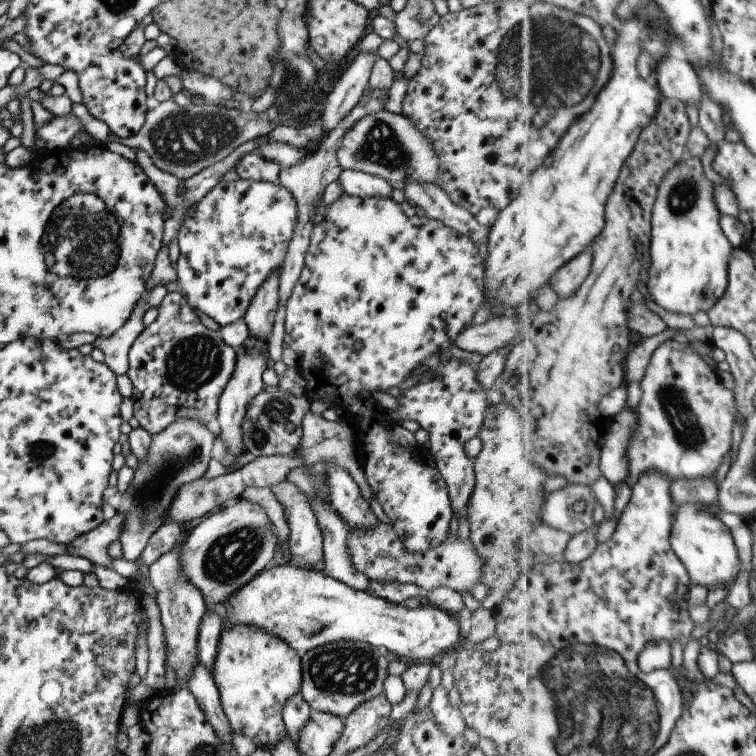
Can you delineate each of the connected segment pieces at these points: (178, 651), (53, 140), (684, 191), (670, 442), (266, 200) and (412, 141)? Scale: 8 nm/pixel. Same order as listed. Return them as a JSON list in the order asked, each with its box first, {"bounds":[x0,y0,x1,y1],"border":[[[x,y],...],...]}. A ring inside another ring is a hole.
[{"bounds":[148,542,207,687],"border":[[[179,542],[171,552],[162,554],[148,566],[149,584],[155,590],[155,602],[157,602],[162,626],[162,637],[165,638],[164,661],[171,666],[175,680],[185,687],[189,674],[195,666],[197,654],[197,628],[201,624],[201,616],[207,610],[203,604],[202,591],[193,586],[185,574],[181,572],[179,564],[179,550],[182,542]]]},{"bounds":[34,113,83,150],"border":[[[73,113],[55,116],[41,124],[39,128],[34,129],[34,134],[45,144],[44,150],[55,150],[59,148],[68,148],[68,143],[75,134],[83,132],[83,126]]]},{"bounds":[646,155,735,317],"border":[[[686,155],[669,175],[665,176],[657,195],[657,202],[654,202],[650,279],[646,285],[652,300],[667,312],[689,314],[691,317],[699,312],[708,312],[729,288],[729,260],[735,248],[731,246],[731,242],[719,226],[719,217],[723,214],[717,208],[713,190],[715,184],[705,178],[701,160]],[[709,288],[713,290],[711,296],[707,294]]]},{"bounds":[629,340,738,486],"border":[[[668,340],[654,350],[640,388],[642,397],[635,407],[637,426],[629,440],[629,485],[634,486],[643,474],[651,470],[661,470],[675,481],[713,476],[731,452],[735,418],[738,416],[734,391],[723,386],[715,374],[715,368],[711,369],[689,343]]]},{"bounds":[175,178,297,327],"border":[[[238,178],[221,182],[198,200],[195,210],[185,218],[177,232],[179,256],[175,262],[177,286],[186,303],[195,310],[209,316],[220,327],[243,318],[251,296],[269,278],[275,268],[281,268],[291,240],[297,218],[297,206],[293,196],[277,181],[255,182]]]},{"bounds":[335,109,439,184],"border":[[[385,109],[377,110],[359,118],[341,138],[335,150],[335,162],[339,168],[361,171],[381,177],[387,182],[423,182],[435,184],[439,178],[439,160],[429,140],[402,114],[391,114]]]}]

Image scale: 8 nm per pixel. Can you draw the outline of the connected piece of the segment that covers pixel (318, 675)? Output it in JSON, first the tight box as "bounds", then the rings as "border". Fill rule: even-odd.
{"bounds":[300,640,389,719],"border":[[[344,640],[316,646],[300,657],[301,698],[312,711],[343,719],[359,704],[384,694],[383,680],[389,676],[388,661],[384,651],[364,642]]]}

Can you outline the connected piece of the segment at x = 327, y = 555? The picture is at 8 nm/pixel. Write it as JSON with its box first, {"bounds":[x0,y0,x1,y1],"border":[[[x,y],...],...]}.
{"bounds":[309,490,368,592],"border":[[[319,490],[309,500],[309,506],[317,518],[317,526],[322,534],[323,574],[341,581],[353,590],[367,592],[368,578],[357,572],[347,554],[348,530],[334,510],[329,508],[325,494]]]}

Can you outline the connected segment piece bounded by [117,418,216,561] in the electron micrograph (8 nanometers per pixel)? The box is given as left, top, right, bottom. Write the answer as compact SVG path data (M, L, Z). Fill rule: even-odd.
M187 418L175 420L165 430L151 437L147 458L137 463L137 468L132 470L133 478L129 486L119 496L120 504L117 512L123 514L125 520L118 540L125 560L137 560L149 536L164 524L165 512L179 486L200 479L205 474L215 437L214 425L205 426L199 420L187 420Z

